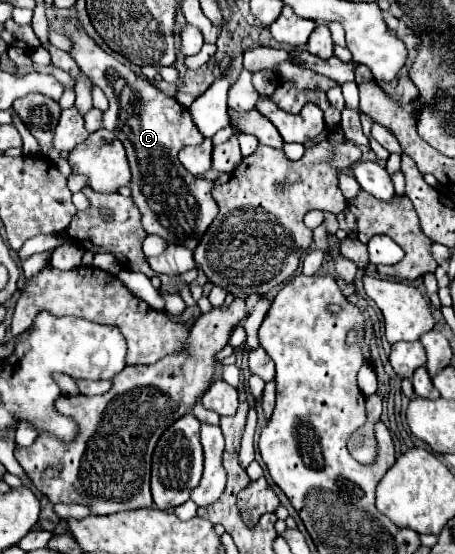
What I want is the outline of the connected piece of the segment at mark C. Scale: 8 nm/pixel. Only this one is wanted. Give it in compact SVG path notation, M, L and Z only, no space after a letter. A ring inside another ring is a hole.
M76 21L64 25L64 35L74 43L70 57L110 101L108 111L104 111L102 127L114 131L126 147L132 169L130 189L132 199L142 213L142 227L146 233L158 235L168 243L196 249L198 241L218 215L218 205L212 197L214 181L190 175L178 161L178 151L184 145L198 145L204 140L188 109L146 79L140 79L130 67L104 53L86 31L78 29Z

